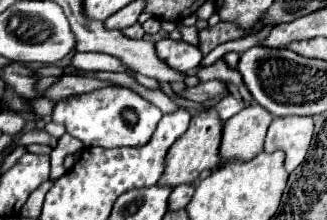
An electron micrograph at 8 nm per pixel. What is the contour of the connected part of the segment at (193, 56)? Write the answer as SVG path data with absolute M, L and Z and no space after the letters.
M161 39L155 43L155 53L159 55L159 59L181 73L193 73L201 61L201 51L197 51L195 47L189 47L189 43L185 41L171 41L171 39Z

